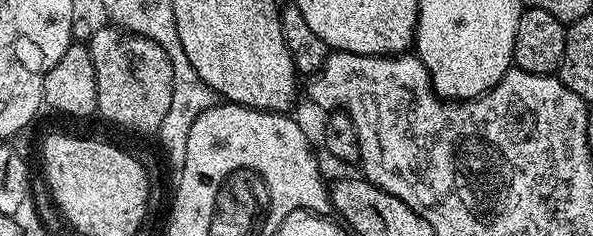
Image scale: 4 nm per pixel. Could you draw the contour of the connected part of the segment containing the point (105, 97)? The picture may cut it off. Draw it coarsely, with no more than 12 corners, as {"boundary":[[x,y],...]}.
{"boundary":[[123,28],[89,40],[98,116],[155,135],[173,65]]}

